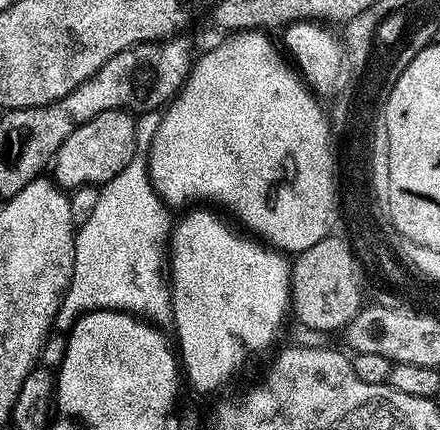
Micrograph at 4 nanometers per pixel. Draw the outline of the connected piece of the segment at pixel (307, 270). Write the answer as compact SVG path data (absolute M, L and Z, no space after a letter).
M325 241L303 255L297 268L292 268L291 296L297 322L309 328L339 326L355 314L359 302L359 273L348 254L347 246L339 241Z

